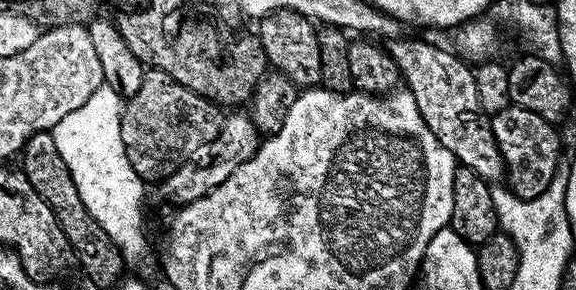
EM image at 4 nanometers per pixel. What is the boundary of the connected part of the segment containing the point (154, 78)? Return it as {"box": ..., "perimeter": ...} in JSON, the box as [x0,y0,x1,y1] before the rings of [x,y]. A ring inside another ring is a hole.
{"box":[121,69,223,184],"perimeter":[[[146,69],[139,92],[124,103],[121,111],[121,135],[131,168],[146,184],[160,184],[170,178],[195,152],[215,136],[223,121],[222,107],[174,82],[167,72]]]}

